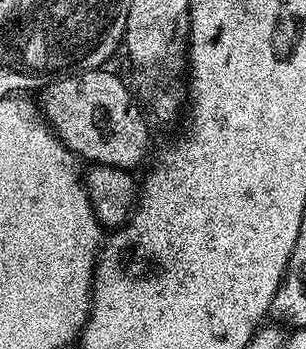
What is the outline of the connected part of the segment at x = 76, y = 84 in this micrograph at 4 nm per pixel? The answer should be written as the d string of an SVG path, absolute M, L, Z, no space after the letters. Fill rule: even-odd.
M111 68L56 78L48 86L42 87L41 113L46 118L47 125L76 158L87 164L135 172L138 166L146 167L152 157L151 130L147 127L148 119L132 87L128 86Z

